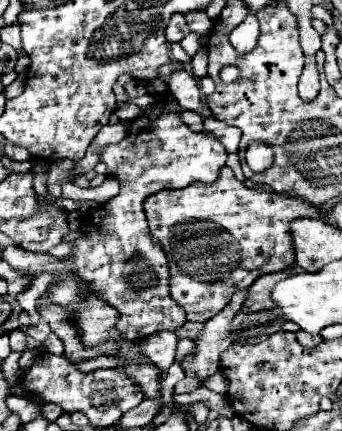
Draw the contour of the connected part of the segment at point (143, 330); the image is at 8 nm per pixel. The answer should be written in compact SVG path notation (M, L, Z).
M161 97L157 101L159 101L157 109L143 111L131 123L131 129L127 131L127 135L121 143L115 143L115 145L109 145L109 147L103 149L101 161L109 167L107 171L121 183L121 191L119 191L117 197L109 199L105 205L101 205L99 209L91 211L85 217L81 231L83 233L95 233L95 235L89 235L85 239L75 239L73 251L71 251L73 271L83 281L87 281L97 295L101 295L109 305L113 305L121 313L121 319L117 321L117 329L121 331L121 335L125 339L131 339L131 341L141 341L143 337L159 333L159 331L177 331L187 321L185 311L181 311L177 301L173 301L171 295L169 295L167 257L165 257L159 241L155 243L151 233L149 233L147 219L145 219L145 213L143 213L145 195L167 189L167 187L181 189L181 187L187 187L193 181L209 183L209 169L221 167L227 159L227 151L223 149L221 141L213 133L191 131L189 125L185 125L181 121L177 111L165 105L165 97Z

